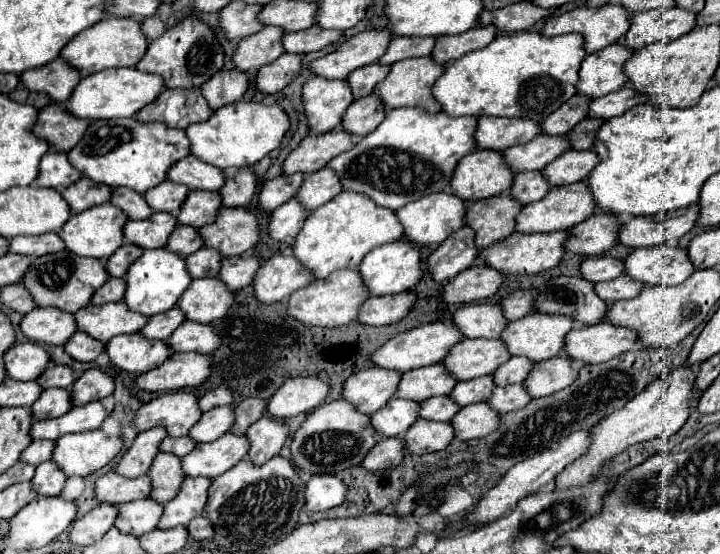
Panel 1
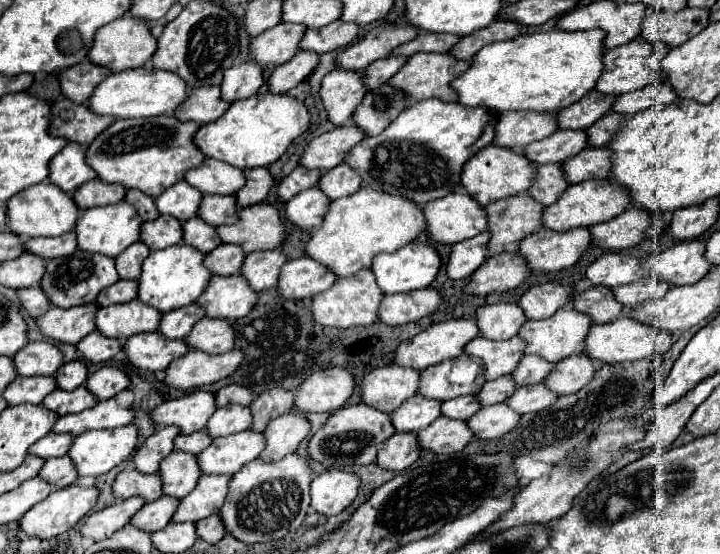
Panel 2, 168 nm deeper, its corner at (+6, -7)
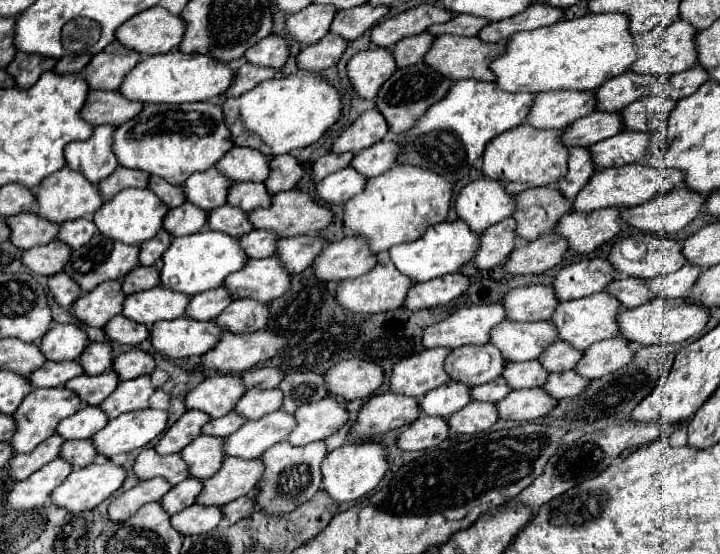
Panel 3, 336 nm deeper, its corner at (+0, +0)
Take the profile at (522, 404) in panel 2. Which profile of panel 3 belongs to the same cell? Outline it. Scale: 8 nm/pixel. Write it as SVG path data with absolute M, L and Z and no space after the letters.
M566 370L566 372L552 372L544 388L550 396L554 396L556 400L562 400L562 398L572 398L580 394L588 384L590 382L584 380L580 374L576 374L574 370Z

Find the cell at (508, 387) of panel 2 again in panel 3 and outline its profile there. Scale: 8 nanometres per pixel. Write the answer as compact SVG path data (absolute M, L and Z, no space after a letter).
M528 360L528 362L508 362L502 376L508 380L508 384L514 390L520 388L538 388L548 380L548 370L542 368L538 360Z

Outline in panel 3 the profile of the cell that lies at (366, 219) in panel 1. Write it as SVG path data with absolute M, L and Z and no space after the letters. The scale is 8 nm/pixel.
M396 164L384 174L370 178L364 192L354 196L344 206L344 224L356 234L368 238L370 250L380 254L394 244L418 240L428 226L446 220L450 202L454 196L456 182L436 176L426 168L416 168L410 164Z

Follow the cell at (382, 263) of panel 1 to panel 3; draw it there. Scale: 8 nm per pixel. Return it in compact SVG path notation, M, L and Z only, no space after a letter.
M458 218L454 222L434 224L432 228L426 230L426 234L420 240L390 248L390 260L402 274L410 276L416 282L426 282L450 272L458 272L466 262L474 258L478 248L480 248L480 234L472 232L470 226Z

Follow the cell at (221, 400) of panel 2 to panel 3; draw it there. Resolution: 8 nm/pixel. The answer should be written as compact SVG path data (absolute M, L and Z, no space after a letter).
M270 366L270 368L256 368L242 374L246 388L276 388L284 378L284 370Z

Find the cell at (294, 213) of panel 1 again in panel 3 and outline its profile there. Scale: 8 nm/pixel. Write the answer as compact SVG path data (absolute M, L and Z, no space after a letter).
M348 166L348 168L342 168L340 172L334 172L328 178L320 180L318 194L320 194L320 200L324 200L326 204L344 204L352 196L360 194L364 190L366 182L368 182L368 178L364 174L360 174L352 166Z

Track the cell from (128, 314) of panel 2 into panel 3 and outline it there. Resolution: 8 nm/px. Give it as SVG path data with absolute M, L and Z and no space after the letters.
M150 288L144 292L130 294L124 300L122 314L138 324L156 324L156 320L174 320L180 318L186 312L190 296L184 296L182 292L168 292L168 288Z

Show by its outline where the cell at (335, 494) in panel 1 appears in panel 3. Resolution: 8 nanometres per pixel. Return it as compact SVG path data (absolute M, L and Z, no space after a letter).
M372 440L364 444L344 444L332 450L322 462L322 488L336 500L336 502L350 502L366 496L374 490L388 470L388 456L382 442Z

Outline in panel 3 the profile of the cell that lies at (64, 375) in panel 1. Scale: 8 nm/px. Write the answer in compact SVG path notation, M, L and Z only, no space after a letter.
M90 342L88 348L82 352L80 362L84 366L86 374L102 374L112 368L112 346L108 342Z

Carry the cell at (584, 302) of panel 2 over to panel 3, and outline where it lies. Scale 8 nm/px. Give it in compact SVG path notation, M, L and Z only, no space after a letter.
M632 276L616 278L614 282L610 282L606 292L616 296L624 308L636 308L654 298L652 292L648 292L648 286L644 284L644 280L636 280Z

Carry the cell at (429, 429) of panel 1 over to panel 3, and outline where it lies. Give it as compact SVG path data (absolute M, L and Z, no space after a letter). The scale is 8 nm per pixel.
M470 402L466 408L448 418L448 424L454 432L474 434L480 430L488 430L498 420L498 408L492 402Z

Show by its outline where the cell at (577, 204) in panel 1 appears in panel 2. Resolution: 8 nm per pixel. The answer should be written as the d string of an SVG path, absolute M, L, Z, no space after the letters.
M602 179L602 181L582 181L576 185L570 185L556 203L552 203L550 207L544 209L542 215L542 227L550 229L550 231L566 231L566 229L574 229L574 227L590 227L596 223L604 223L608 219L612 219L614 215L620 215L626 207L626 191L622 191L620 187L614 187L610 181Z

